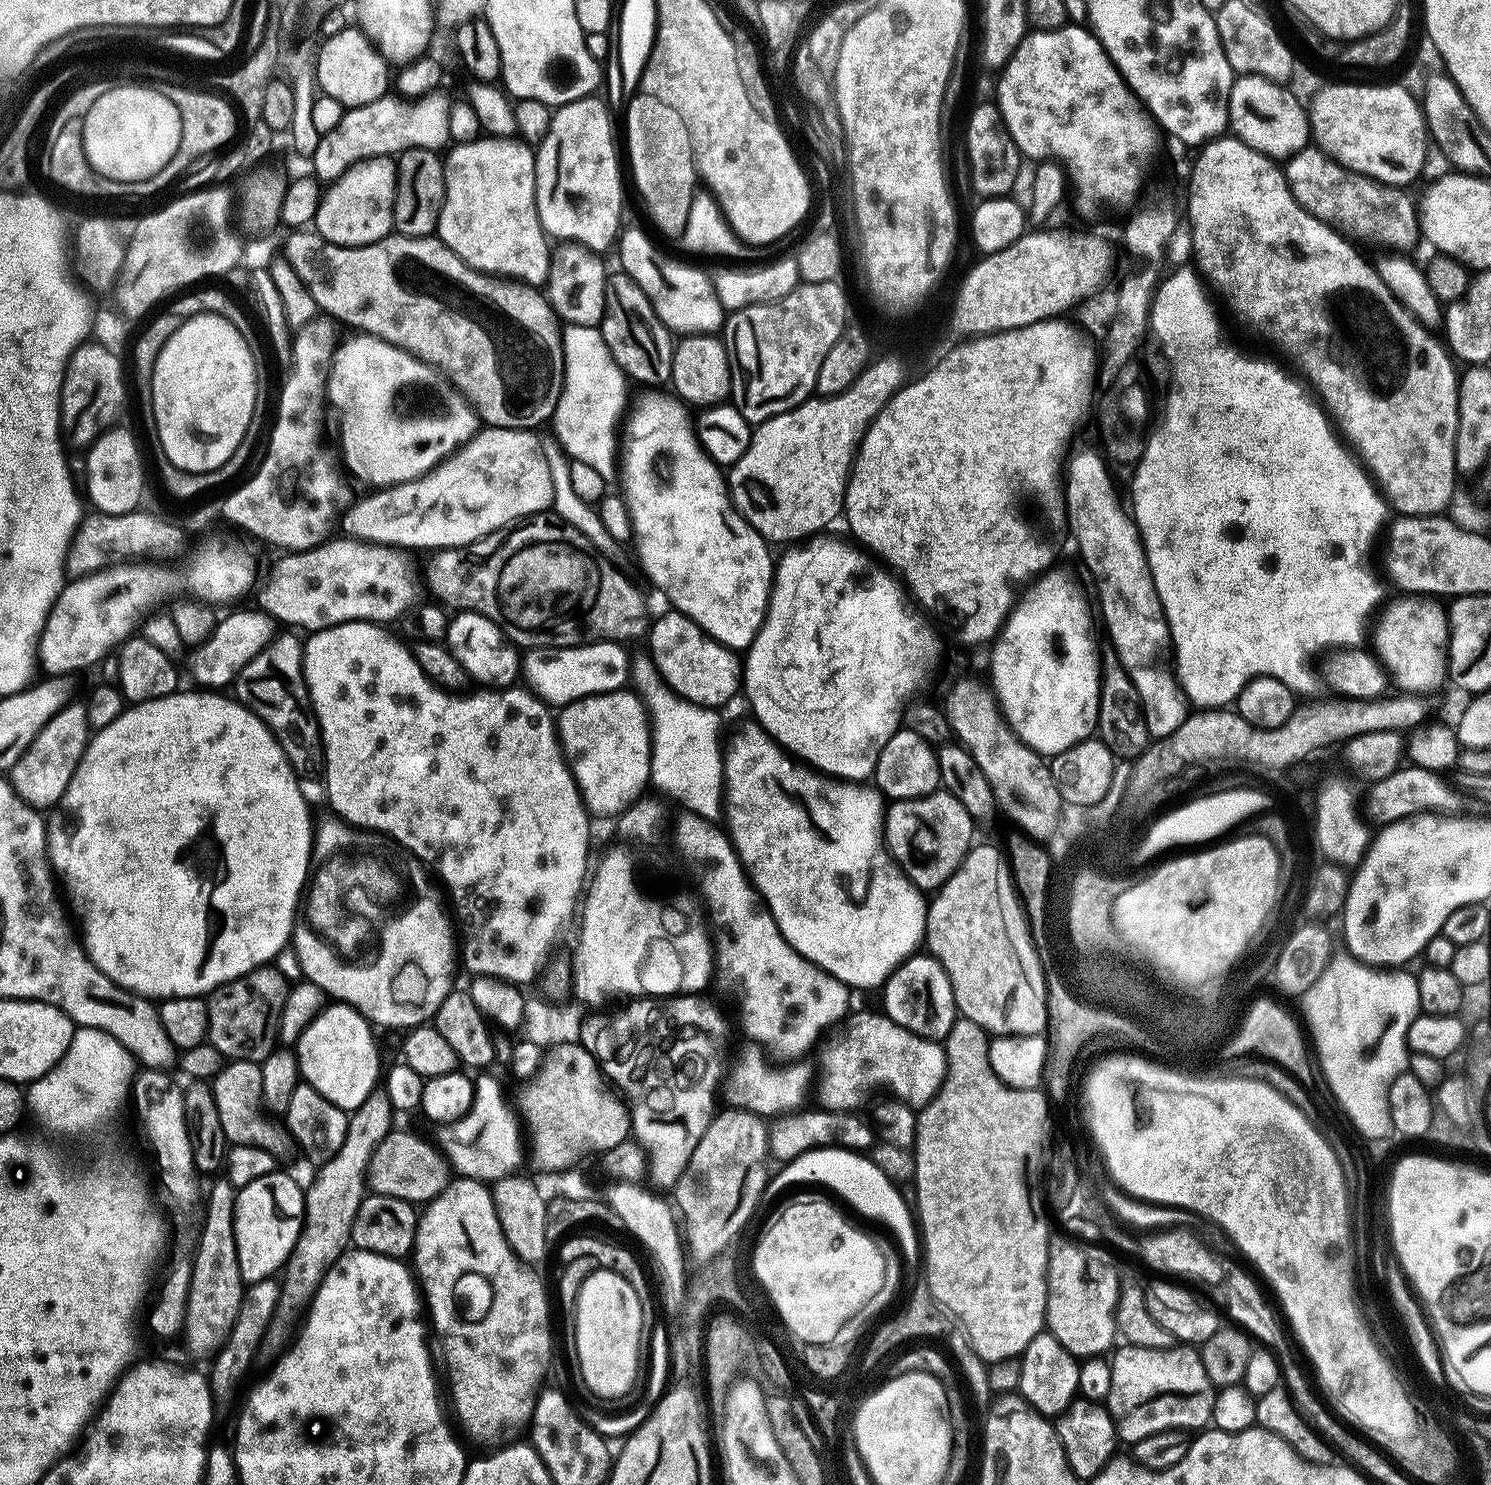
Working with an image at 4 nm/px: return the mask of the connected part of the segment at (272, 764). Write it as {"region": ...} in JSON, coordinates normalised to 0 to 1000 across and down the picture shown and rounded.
{"region":[[[119,465],[113,467],[111,470],[103,470],[99,471],[95,474],[89,474],[84,476],[83,480],[79,484],[76,484],[76,486],[74,486],[74,489],[66,491],[60,498],[57,506],[54,509],[54,512],[52,514],[49,523],[47,524],[46,529],[44,529],[44,534],[42,535],[39,545],[36,546],[35,552],[32,553],[32,559],[32,573],[32,576],[34,578],[34,584],[39,591],[40,595],[46,600],[46,606],[48,608],[48,613],[51,613],[50,619],[52,620],[53,627],[55,628],[55,635],[59,640],[59,644],[63,648],[63,651],[66,651],[66,653],[68,653],[68,656],[71,656],[71,659],[74,659],[79,664],[82,664],[85,668],[88,668],[93,671],[98,671],[103,674],[107,675],[113,673],[117,671],[133,671],[141,669],[144,665],[148,663],[158,660],[161,657],[164,657],[166,655],[170,655],[171,652],[176,652],[182,650],[184,647],[186,642],[190,638],[194,638],[196,630],[196,624],[199,622],[199,611],[202,611],[203,604],[205,601],[205,596],[208,592],[208,585],[209,585],[209,569],[211,568],[211,554],[209,555],[209,547],[207,545],[207,539],[204,537],[204,533],[201,531],[200,521],[197,517],[196,514],[192,510],[192,508],[189,505],[189,502],[185,499],[185,496],[176,486],[176,484],[173,484],[168,479],[164,474],[156,470],[153,467],[148,467],[145,465],[129,465],[131,466],[123,466]]]}

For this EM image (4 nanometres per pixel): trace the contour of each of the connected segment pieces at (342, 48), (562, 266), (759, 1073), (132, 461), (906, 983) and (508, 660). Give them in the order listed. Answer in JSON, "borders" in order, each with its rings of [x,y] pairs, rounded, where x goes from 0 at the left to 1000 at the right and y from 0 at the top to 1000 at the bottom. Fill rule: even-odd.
{"borders":[[[[237,18],[229,20],[228,23],[218,26],[216,30],[217,30],[212,35],[212,55],[217,64],[227,66],[227,69],[229,69],[231,73],[245,71],[254,66],[261,64],[260,46],[262,46],[262,41],[255,35],[250,26],[244,22],[243,19]]],[[[381,163],[370,170],[366,199],[376,216],[388,220],[400,220],[405,213],[405,201],[408,186],[402,172]]],[[[501,701],[499,702],[496,711],[491,721],[488,723],[484,731],[484,739],[489,745],[500,747],[508,752],[513,753],[522,753],[524,751],[529,751],[531,749],[536,748],[540,743],[541,738],[543,733],[543,730],[546,729],[546,721],[539,714],[531,714],[529,715],[520,715],[523,716],[518,716],[514,714],[514,710],[512,709],[512,705],[507,701]]],[[[76,287],[72,291],[69,291],[66,296],[62,297],[60,301],[58,302],[58,317],[58,323],[59,322],[59,331],[58,329],[58,334],[62,336],[62,342],[66,345],[70,345],[71,346],[85,346],[85,345],[91,345],[95,341],[94,336],[97,334],[97,310],[94,308],[94,302],[91,300],[91,294],[86,288],[80,288],[81,287]]],[[[612,642],[606,648],[602,650],[592,663],[593,677],[592,681],[602,691],[622,700],[632,701],[639,688],[642,686],[641,676],[639,675],[639,667],[636,657],[625,643]]],[[[307,411],[300,418],[299,433],[304,443],[310,446],[315,456],[317,459],[320,458],[320,461],[337,464],[345,461],[349,455],[349,440],[344,436],[338,425],[323,413]]]]}

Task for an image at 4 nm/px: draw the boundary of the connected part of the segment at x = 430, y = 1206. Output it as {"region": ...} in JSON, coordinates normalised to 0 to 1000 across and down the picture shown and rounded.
{"region":[[[306,793],[304,794],[300,799],[299,801],[296,801],[296,804],[294,804],[292,805],[291,807],[288,808],[286,813],[284,814],[283,818],[279,822],[279,840],[278,841],[278,846],[279,846],[279,854],[278,851],[278,857],[278,859],[280,860],[280,865],[281,867],[283,868],[283,873],[284,875],[286,876],[286,884],[286,886],[288,887],[288,892],[292,894],[292,897],[295,899],[295,905],[298,907],[298,919],[300,921],[300,932],[303,934],[303,948],[306,950],[306,954],[309,956],[309,959],[311,961],[311,964],[313,966],[315,967],[317,970],[320,970],[322,972],[330,972],[327,974],[335,974],[337,973],[339,971],[343,971],[347,969],[346,967],[348,966],[349,964],[353,962],[355,961],[355,957],[357,956],[357,950],[358,949],[358,947],[359,946],[359,941],[362,939],[364,935],[364,931],[362,931],[364,929],[365,926],[368,926],[369,924],[369,919],[371,918],[372,914],[370,912],[370,904],[372,902],[372,894],[370,897],[370,892],[368,890],[368,870],[365,868],[365,865],[362,863],[362,859],[359,853],[355,853],[351,851],[347,847],[345,844],[345,842],[343,840],[339,836],[339,831],[337,831],[337,826],[334,823],[334,818],[331,815],[331,807],[330,806],[330,801],[329,799],[324,795],[315,795],[313,793]]]}

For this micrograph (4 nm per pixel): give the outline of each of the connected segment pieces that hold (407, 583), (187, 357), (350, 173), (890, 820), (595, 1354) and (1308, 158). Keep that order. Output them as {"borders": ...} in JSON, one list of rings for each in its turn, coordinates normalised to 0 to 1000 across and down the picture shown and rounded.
{"borders":[[[[221,362],[217,366],[207,369],[205,372],[193,372],[180,385],[180,389],[174,394],[172,404],[174,411],[182,415],[183,418],[190,420],[197,424],[205,423],[205,426],[215,426],[233,418],[250,419],[268,418],[268,414],[278,406],[276,402],[276,387],[270,371],[261,369],[259,366],[245,366],[235,362]]],[[[133,210],[130,213],[125,213],[125,215],[117,224],[106,239],[105,245],[103,246],[103,255],[101,261],[102,271],[101,271],[101,275],[103,277],[103,290],[105,290],[105,295],[107,296],[107,304],[113,310],[117,310],[120,316],[127,318],[146,316],[157,306],[157,303],[159,303],[162,298],[163,294],[166,291],[166,287],[168,286],[168,283],[171,281],[172,256],[173,254],[172,242],[169,240],[169,234],[166,231],[168,231],[167,227],[162,226],[154,217],[152,217],[152,214],[140,210]]],[[[252,105],[240,109],[219,126],[212,142],[211,156],[217,162],[227,166],[245,166],[254,163],[264,156],[265,133],[266,108],[264,106]]],[[[628,532],[618,537],[600,539],[595,542],[592,552],[592,566],[594,574],[615,598],[627,599],[635,594],[653,568],[653,553],[640,535]]],[[[402,855],[390,863],[386,874],[385,890],[386,908],[389,925],[395,938],[407,944],[420,939],[425,933],[428,923],[429,900],[431,897],[431,882],[425,867],[420,861],[409,855]]],[[[882,98],[874,100],[865,105],[860,113],[861,119],[864,121],[865,128],[871,137],[881,147],[893,152],[897,155],[902,157],[913,156],[915,159],[918,159],[920,162],[924,162],[926,164],[929,164],[931,168],[944,168],[949,162],[952,159],[952,149],[951,147],[951,140],[944,132],[942,127],[934,127],[933,124],[928,124],[924,121],[920,121],[918,119],[911,117],[908,114],[901,113],[897,108],[890,105]]]]}

